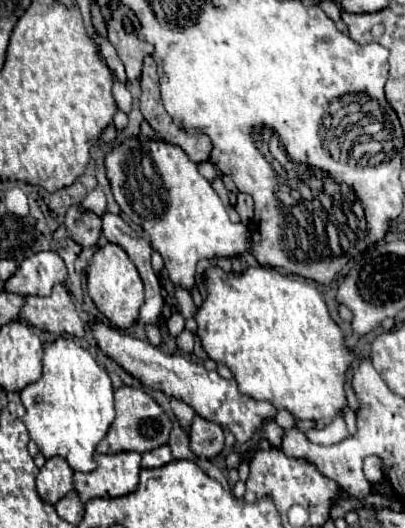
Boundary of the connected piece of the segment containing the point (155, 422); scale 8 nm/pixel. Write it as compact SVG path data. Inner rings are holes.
M121 386L115 392L115 410L117 410L117 418L111 424L107 436L101 440L101 444L97 446L97 452L105 452L105 454L117 454L117 452L149 452L155 450L163 444L167 444L169 434L171 434L171 420L169 416L163 412L163 408L141 388L131 388L131 386Z

